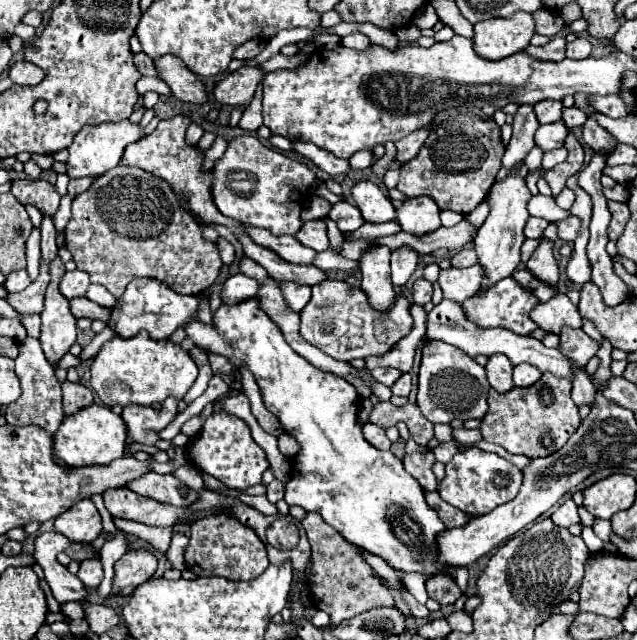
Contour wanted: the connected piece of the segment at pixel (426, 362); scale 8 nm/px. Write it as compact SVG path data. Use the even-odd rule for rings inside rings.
M427 341L419 367L417 405L431 423L451 423L453 419L483 419L487 413L487 393L491 385L485 377L485 367L471 359L465 351L443 341ZM453 373L453 375L445 375Z

